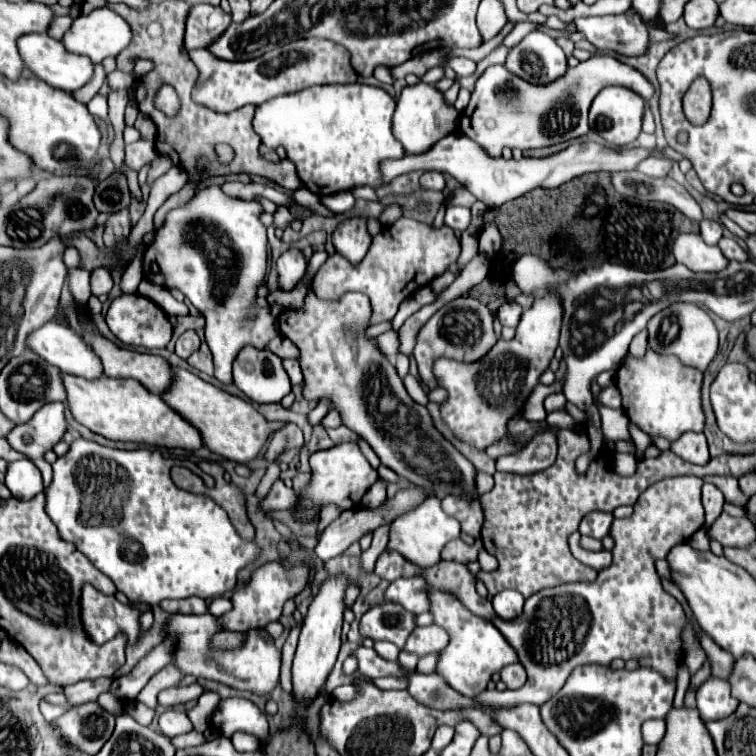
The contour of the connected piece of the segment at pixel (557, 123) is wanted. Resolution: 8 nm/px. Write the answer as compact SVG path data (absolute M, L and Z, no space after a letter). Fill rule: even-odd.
M594 55L546 85L534 85L512 75L504 65L492 65L476 81L472 99L462 111L458 129L478 143L488 155L502 157L502 149L540 149L578 139L590 131L588 109L592 99L608 85L624 85L646 101L654 95L654 85L634 67L620 63L612 55Z

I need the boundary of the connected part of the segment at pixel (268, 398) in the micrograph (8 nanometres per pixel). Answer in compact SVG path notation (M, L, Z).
M252 345L242 347L242 351L238 353L234 361L232 377L234 377L234 385L256 403L278 403L282 397L286 397L292 391L282 359L268 349L256 349Z

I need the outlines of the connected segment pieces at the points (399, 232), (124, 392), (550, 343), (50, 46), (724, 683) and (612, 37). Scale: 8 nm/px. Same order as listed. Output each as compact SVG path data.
M402 217L384 229L386 231L374 237L370 251L358 265L350 265L340 255L332 255L314 277L314 295L318 299L340 301L340 297L350 291L368 295L372 303L368 325L390 321L396 315L400 303L410 295L410 291L414 293L434 277L440 277L448 269L448 265L456 263L460 257L460 239L450 227L432 229L430 225Z
M62 375L64 387L68 393L68 407L74 419L86 425L90 431L104 435L112 441L134 441L162 447L178 447L196 451L204 447L200 431L178 411L174 411L160 395L148 393L142 383L136 379L94 379L88 381L84 377Z
M546 295L542 299L536 299L532 307L524 309L522 319L516 327L514 339L498 341L482 359L466 363L466 361L454 361L448 357L438 357L434 361L434 365L432 365L434 377L436 377L438 385L448 391L448 399L440 405L440 415L456 439L460 439L462 443L466 443L478 451L484 451L490 445L494 445L506 437L508 421L522 417L528 397L532 395L534 387L540 383L540 375L550 367L550 361L554 359L554 351L558 347L560 323L562 323L562 305L556 301L554 295Z
M32 33L32 35L20 37L18 49L20 49L20 55L24 59L24 65L32 73L36 73L38 79L46 81L48 85L52 85L56 89L74 93L74 91L82 89L92 79L92 73L94 73L92 61L86 55L76 55L76 53L66 51L66 47L62 47L62 41L56 41L46 33Z
M710 677L702 683L702 687L696 691L696 703L702 721L716 721L732 715L738 707L738 699L730 693L728 679Z
M634 9L628 15L578 17L572 23L598 49L618 51L622 55L644 55L648 49L646 23Z

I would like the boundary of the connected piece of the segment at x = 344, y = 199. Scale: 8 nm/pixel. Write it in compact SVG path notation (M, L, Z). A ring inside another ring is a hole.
M350 190L340 191L336 195L328 195L328 197L321 197L322 205L325 205L330 211L334 213L346 213L352 211L356 205L356 199Z

